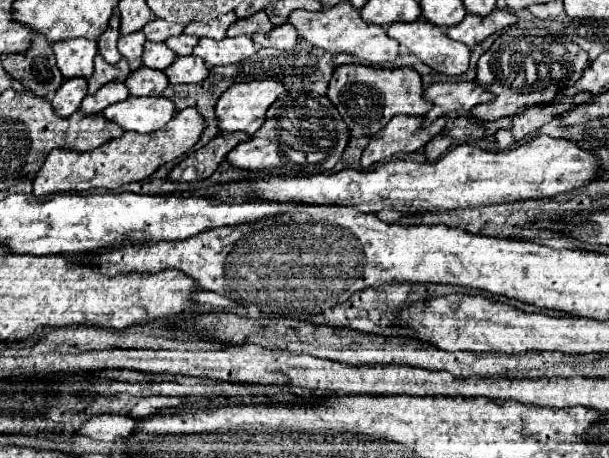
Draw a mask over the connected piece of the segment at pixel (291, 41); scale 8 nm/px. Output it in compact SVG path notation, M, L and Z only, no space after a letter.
M287 22L281 26L275 26L269 34L253 34L251 36L257 46L271 46L277 50L293 50L297 44L297 30Z

